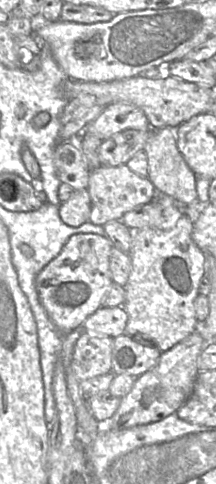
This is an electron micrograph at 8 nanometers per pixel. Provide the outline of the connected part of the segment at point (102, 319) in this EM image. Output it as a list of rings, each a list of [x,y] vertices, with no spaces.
[[[123,306],[99,307],[81,325],[82,331],[98,336],[118,337],[124,334],[128,314]]]

